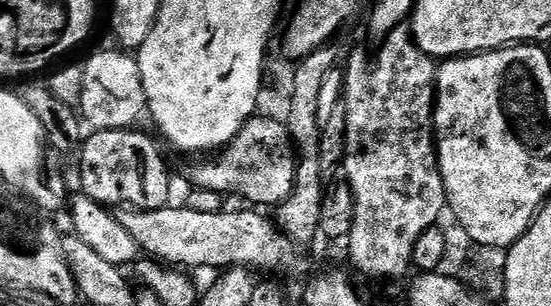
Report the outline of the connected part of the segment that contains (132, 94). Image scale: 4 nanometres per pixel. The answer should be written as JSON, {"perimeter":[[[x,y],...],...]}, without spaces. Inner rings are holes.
{"perimeter":[[[126,51],[99,52],[85,61],[84,90],[77,107],[88,129],[108,132],[118,128],[130,129],[147,112],[145,86],[141,82],[138,59]]]}

